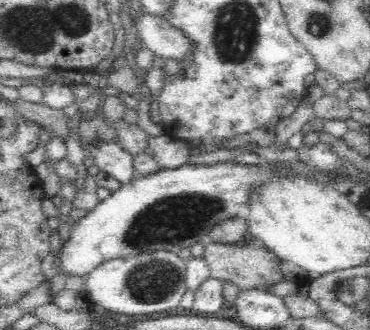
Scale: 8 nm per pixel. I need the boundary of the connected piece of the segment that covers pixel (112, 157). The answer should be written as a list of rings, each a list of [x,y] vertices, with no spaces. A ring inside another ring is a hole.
[[[90,143],[86,151],[86,156],[94,159],[94,163],[101,171],[105,171],[122,183],[129,182],[137,176],[134,169],[134,155],[120,145],[102,144],[95,147]]]

